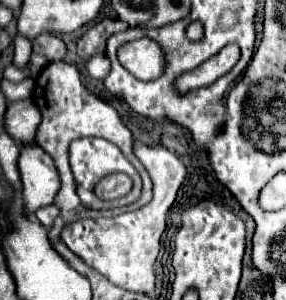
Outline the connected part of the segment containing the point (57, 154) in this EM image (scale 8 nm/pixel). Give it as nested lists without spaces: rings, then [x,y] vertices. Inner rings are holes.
[[[50,62],[44,70],[42,70],[42,76],[40,78],[46,78],[46,87],[44,88],[44,104],[40,108],[42,116],[42,124],[38,128],[38,146],[42,150],[46,150],[58,172],[60,172],[60,180],[62,180],[62,188],[54,200],[56,206],[60,206],[60,218],[68,224],[72,220],[78,220],[80,214],[78,212],[88,212],[88,208],[82,206],[78,194],[76,194],[76,182],[72,180],[72,170],[70,170],[70,162],[68,162],[68,148],[70,148],[70,142],[74,138],[80,138],[80,136],[100,136],[100,138],[106,138],[110,142],[114,142],[122,152],[124,156],[134,164],[134,168],[142,174],[142,182],[144,182],[144,188],[142,188],[142,196],[140,200],[130,206],[130,208],[140,208],[144,204],[148,204],[152,200],[152,182],[150,182],[150,176],[146,172],[146,168],[142,166],[142,162],[134,156],[134,150],[132,150],[132,132],[122,124],[118,112],[114,106],[110,106],[108,102],[100,100],[94,92],[90,92],[82,82],[80,82],[80,72],[74,64],[68,64],[68,62]]]

